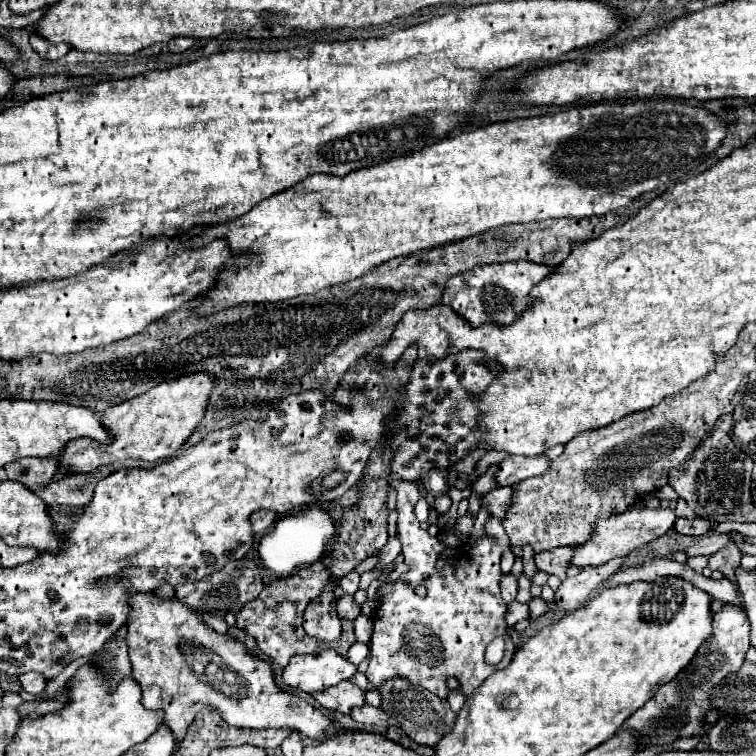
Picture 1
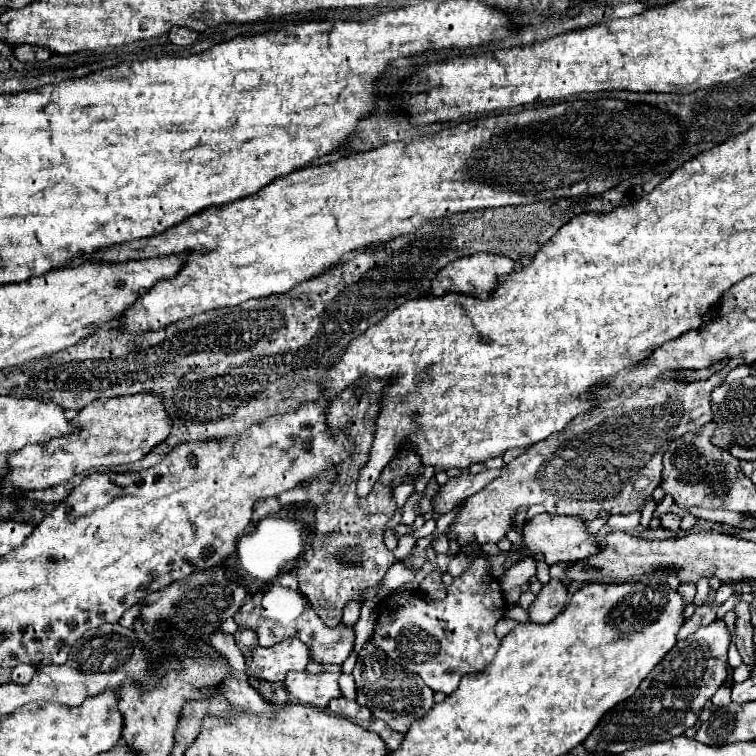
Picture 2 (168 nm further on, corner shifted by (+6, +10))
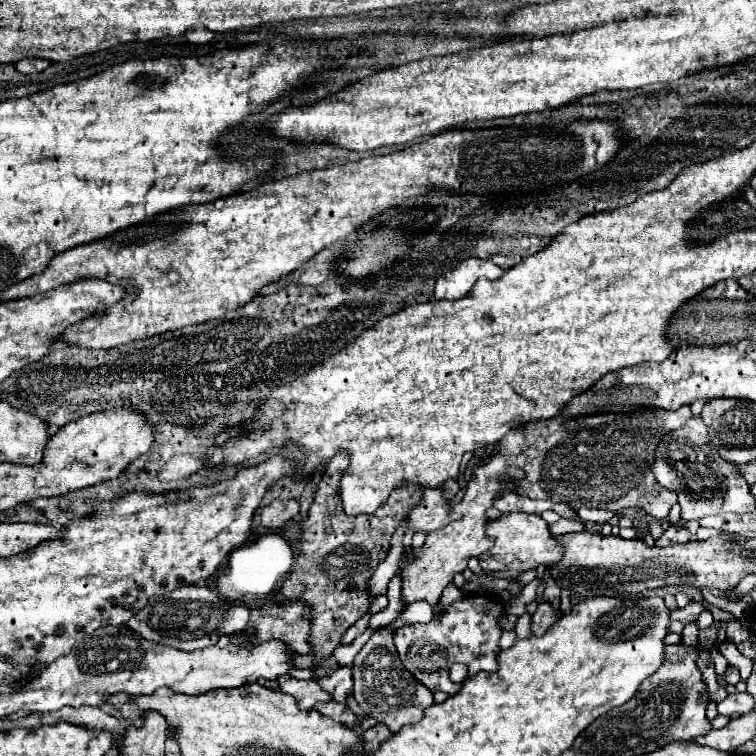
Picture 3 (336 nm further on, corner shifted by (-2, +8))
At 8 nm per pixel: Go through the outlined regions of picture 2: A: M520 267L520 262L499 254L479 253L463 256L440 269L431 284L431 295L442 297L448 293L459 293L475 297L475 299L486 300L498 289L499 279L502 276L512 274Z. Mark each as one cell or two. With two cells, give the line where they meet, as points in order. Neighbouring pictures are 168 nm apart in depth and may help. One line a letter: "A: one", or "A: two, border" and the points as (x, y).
A: one

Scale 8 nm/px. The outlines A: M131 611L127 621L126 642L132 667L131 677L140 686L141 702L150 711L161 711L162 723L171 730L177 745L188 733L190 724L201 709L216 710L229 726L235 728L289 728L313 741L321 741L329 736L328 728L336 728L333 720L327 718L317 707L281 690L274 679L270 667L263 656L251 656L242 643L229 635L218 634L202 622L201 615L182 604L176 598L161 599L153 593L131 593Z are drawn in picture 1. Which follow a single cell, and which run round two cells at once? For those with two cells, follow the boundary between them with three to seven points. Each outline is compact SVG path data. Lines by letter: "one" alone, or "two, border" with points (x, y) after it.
A: one

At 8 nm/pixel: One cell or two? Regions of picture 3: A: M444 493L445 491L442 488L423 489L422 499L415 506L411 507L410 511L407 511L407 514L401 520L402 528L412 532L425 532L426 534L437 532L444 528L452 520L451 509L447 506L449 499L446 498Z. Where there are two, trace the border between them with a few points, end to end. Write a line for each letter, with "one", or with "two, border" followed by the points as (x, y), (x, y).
A: one

